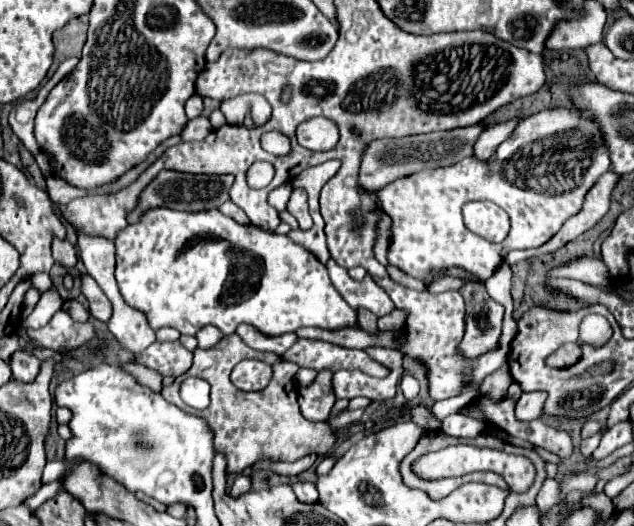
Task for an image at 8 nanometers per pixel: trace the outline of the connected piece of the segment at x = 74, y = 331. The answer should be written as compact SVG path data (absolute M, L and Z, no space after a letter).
M58 310L46 326L42 326L38 330L28 330L28 338L30 338L32 348L68 352L68 350L78 348L80 344L86 344L88 340L92 340L94 330L88 322L76 324L68 316L68 312Z

